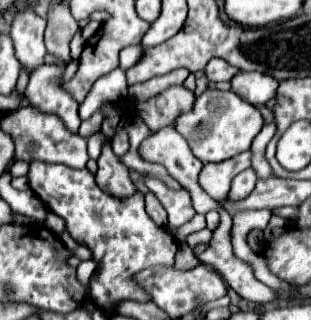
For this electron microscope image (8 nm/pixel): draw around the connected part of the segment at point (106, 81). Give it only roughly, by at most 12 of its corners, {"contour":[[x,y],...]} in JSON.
{"contour":[[122,69],[98,79],[80,105],[80,117],[90,119],[104,101],[128,97]]}

